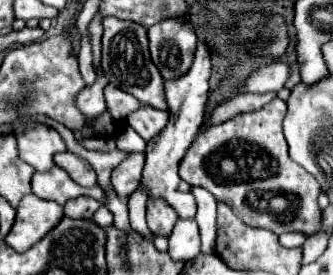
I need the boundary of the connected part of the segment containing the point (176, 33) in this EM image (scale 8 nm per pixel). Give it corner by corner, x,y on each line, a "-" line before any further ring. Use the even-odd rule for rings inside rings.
165,19
149,29
151,59
159,67
163,79
177,79
191,69
197,37
191,23

